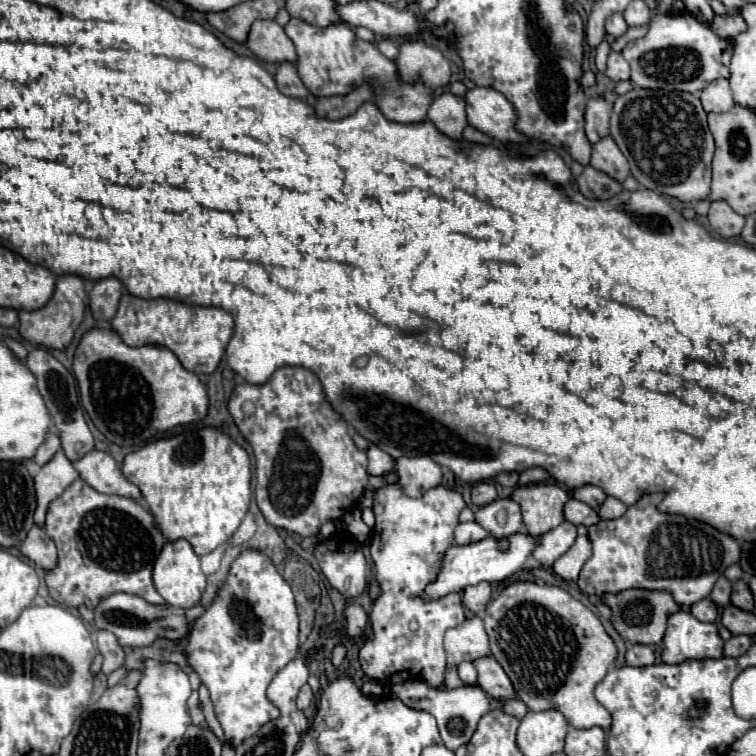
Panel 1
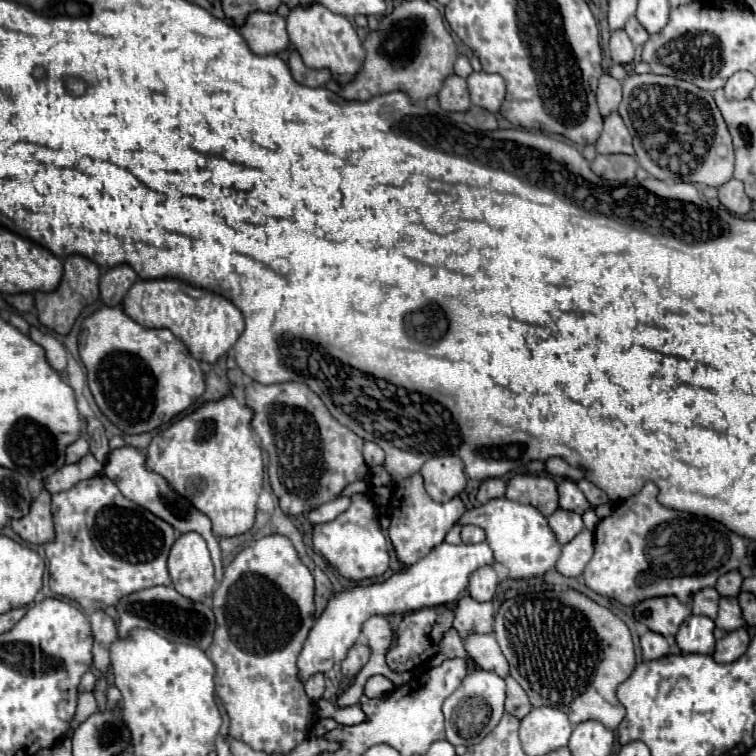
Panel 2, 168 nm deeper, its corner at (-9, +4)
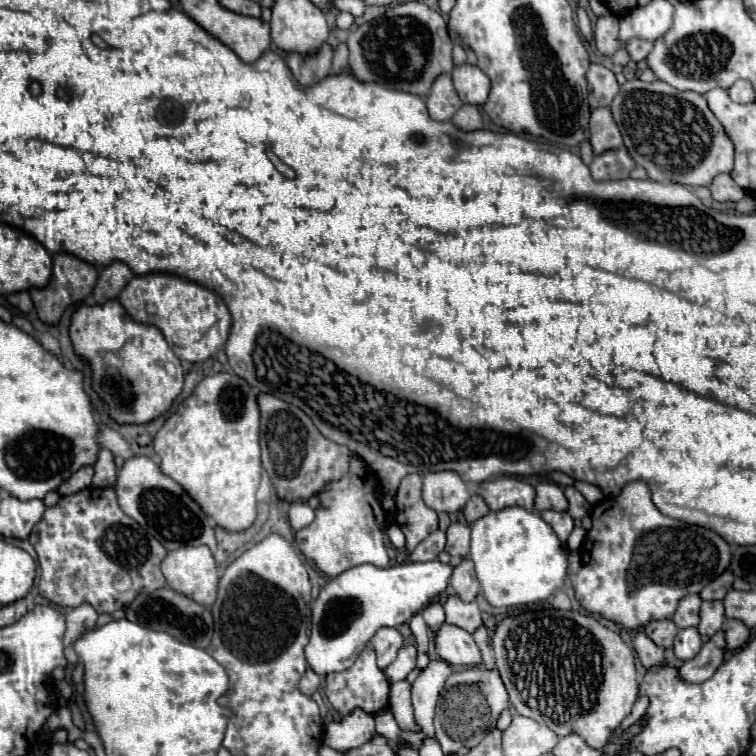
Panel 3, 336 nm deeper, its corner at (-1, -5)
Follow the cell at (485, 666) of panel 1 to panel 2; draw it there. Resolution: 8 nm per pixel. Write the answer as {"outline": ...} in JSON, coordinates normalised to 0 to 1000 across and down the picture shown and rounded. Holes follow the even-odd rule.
{"outline":[[[622,837],[611,848],[614,848],[616,864],[638,885],[661,890],[661,896],[669,896],[672,893],[672,874],[667,874],[667,866],[661,864],[661,856],[659,856],[659,851],[656,851],[656,845],[651,840],[646,840],[646,837],[640,837],[640,840]]]}

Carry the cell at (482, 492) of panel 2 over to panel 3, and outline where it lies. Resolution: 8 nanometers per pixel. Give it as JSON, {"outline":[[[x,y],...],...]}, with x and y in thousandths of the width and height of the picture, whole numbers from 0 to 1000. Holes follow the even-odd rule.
{"outline":[[[627,653],[622,661],[619,661],[619,667],[614,669],[614,683],[616,683],[616,688],[624,693],[627,688],[632,688],[632,685],[638,685],[640,680],[646,680],[648,677],[648,672],[646,672],[646,667],[640,664],[640,659],[635,659],[635,653]]]}

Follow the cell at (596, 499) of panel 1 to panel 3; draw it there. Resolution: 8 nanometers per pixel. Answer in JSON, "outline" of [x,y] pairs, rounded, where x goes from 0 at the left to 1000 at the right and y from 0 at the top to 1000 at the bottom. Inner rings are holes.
{"outline":[[[751,643],[751,646],[746,646],[746,653],[749,653],[751,667],[754,667],[754,669],[751,669],[751,680],[754,680],[759,688],[770,688],[772,683],[778,683],[783,667],[780,667],[765,648],[759,648],[757,643]]]}

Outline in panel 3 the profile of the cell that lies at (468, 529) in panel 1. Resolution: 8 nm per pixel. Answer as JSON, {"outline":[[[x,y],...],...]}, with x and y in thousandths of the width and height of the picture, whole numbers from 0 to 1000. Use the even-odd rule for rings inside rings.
{"outline":[[[595,693],[595,698],[590,701],[590,730],[601,738],[601,741],[611,741],[619,735],[622,730],[622,698],[614,693]]]}

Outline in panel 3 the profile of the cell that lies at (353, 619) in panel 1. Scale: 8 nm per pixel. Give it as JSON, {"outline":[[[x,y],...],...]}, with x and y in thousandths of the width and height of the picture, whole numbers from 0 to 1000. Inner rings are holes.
{"outline":[[[503,831],[492,841],[489,852],[497,860],[500,881],[511,884],[524,870],[524,862],[532,857],[532,839],[524,831]]]}

